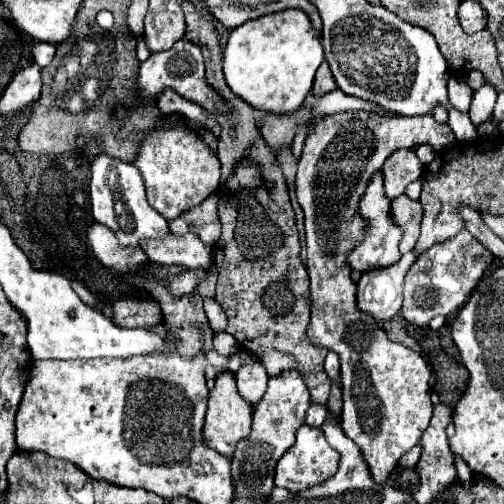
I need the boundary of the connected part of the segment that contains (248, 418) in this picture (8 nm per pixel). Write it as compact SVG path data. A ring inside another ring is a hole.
M226 371L224 375L220 375L216 379L216 385L208 397L208 413L206 413L204 433L202 433L204 445L218 451L224 457L232 457L236 453L238 441L246 439L250 435L250 431L252 431L252 407L246 405L246 401L242 401L242 397L238 395L238 389L236 389L234 375L230 371Z

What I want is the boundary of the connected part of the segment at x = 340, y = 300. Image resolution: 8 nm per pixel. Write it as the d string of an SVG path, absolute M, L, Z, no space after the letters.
M438 107L432 115L406 117L406 115L378 115L368 111L346 111L322 117L312 133L306 137L304 155L298 163L296 173L296 197L304 211L306 225L306 243L308 243L308 275L310 275L310 293L312 293L312 317L308 325L308 339L318 345L334 351L340 357L340 383L344 391L344 411L342 411L342 429L358 447L368 465L370 477L376 485L384 485L392 471L398 465L398 459L418 445L424 429L432 419L432 401L430 379L432 370L423 356L402 343L394 343L386 337L384 329L376 325L376 319L356 305L356 283L350 279L348 253L362 241L366 233L366 219L358 213L358 203L366 193L366 185L360 181L370 181L376 171L380 171L386 157L402 147L418 147L422 143L434 147L436 151L448 149L456 137L446 125L448 111Z

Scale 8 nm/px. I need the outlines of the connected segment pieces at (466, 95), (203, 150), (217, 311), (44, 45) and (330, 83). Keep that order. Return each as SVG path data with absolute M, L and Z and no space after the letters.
M452 77L452 79L448 81L448 93L450 93L450 103L452 103L452 107L456 107L456 109L462 111L462 113L468 113L470 99L472 99L472 89L466 85L466 81Z
M182 123L154 129L154 133L150 133L148 139L142 143L136 165L138 169L142 169L148 203L168 221L206 199L206 195L218 189L220 181L218 157L210 153L202 139Z
M206 297L204 299L204 311L208 315L208 321L210 321L210 327L212 327L214 333L226 329L226 323L228 323L226 321L226 311L214 297Z
M32 41L30 49L32 49L34 61L36 61L40 67L50 65L50 61L52 61L52 57L54 57L54 53L56 53L56 47L54 47L52 43L48 43L48 41Z
M326 61L320 65L320 69L316 71L316 77L314 77L314 87L312 91L334 91L336 85L334 85L334 77L326 65Z

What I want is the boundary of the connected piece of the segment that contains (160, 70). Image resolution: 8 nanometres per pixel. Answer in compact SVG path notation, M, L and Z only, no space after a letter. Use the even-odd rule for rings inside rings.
M186 37L176 41L170 49L166 51L156 51L150 53L150 57L140 65L140 73L138 73L138 91L142 93L144 99L156 99L160 95L162 89L170 87L176 93L180 93L184 99L194 101L198 105L202 105L206 111L214 113L214 111L226 111L226 105L222 99L218 99L218 95L210 89L210 85L204 79L204 61L200 55L200 47L194 45L192 41L188 41Z

